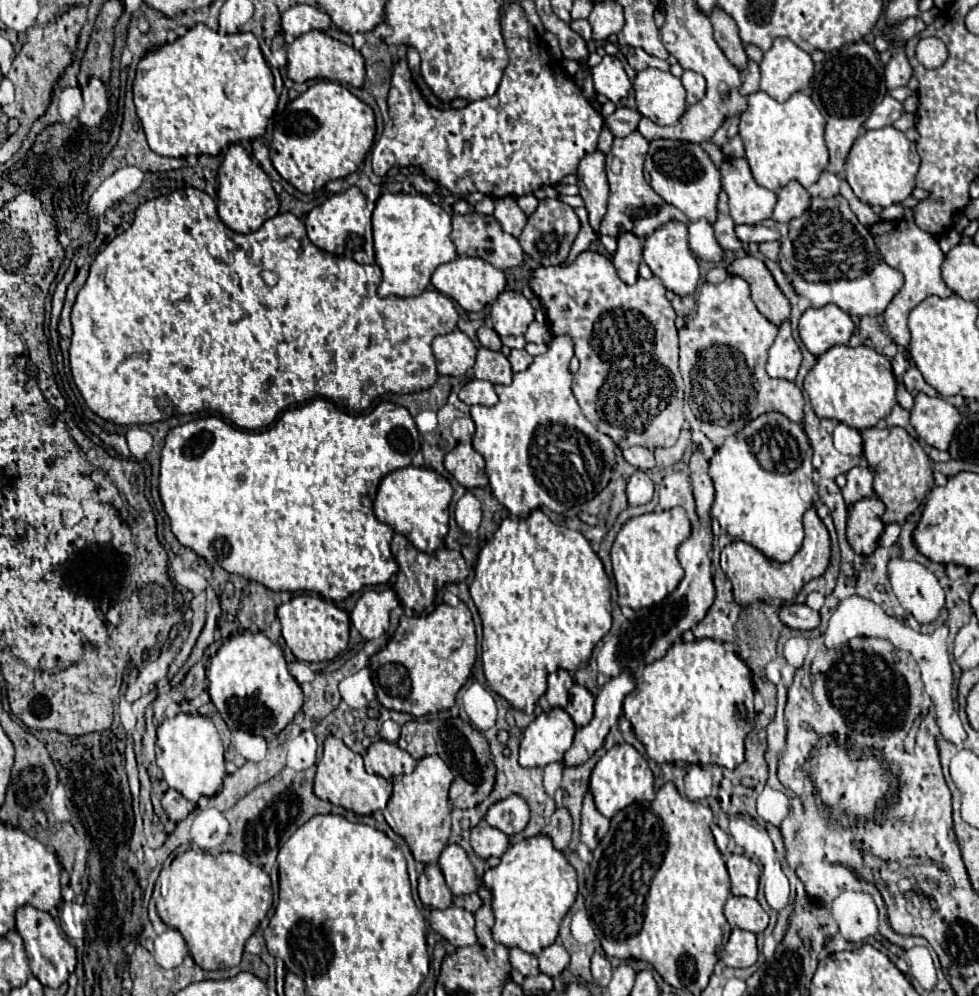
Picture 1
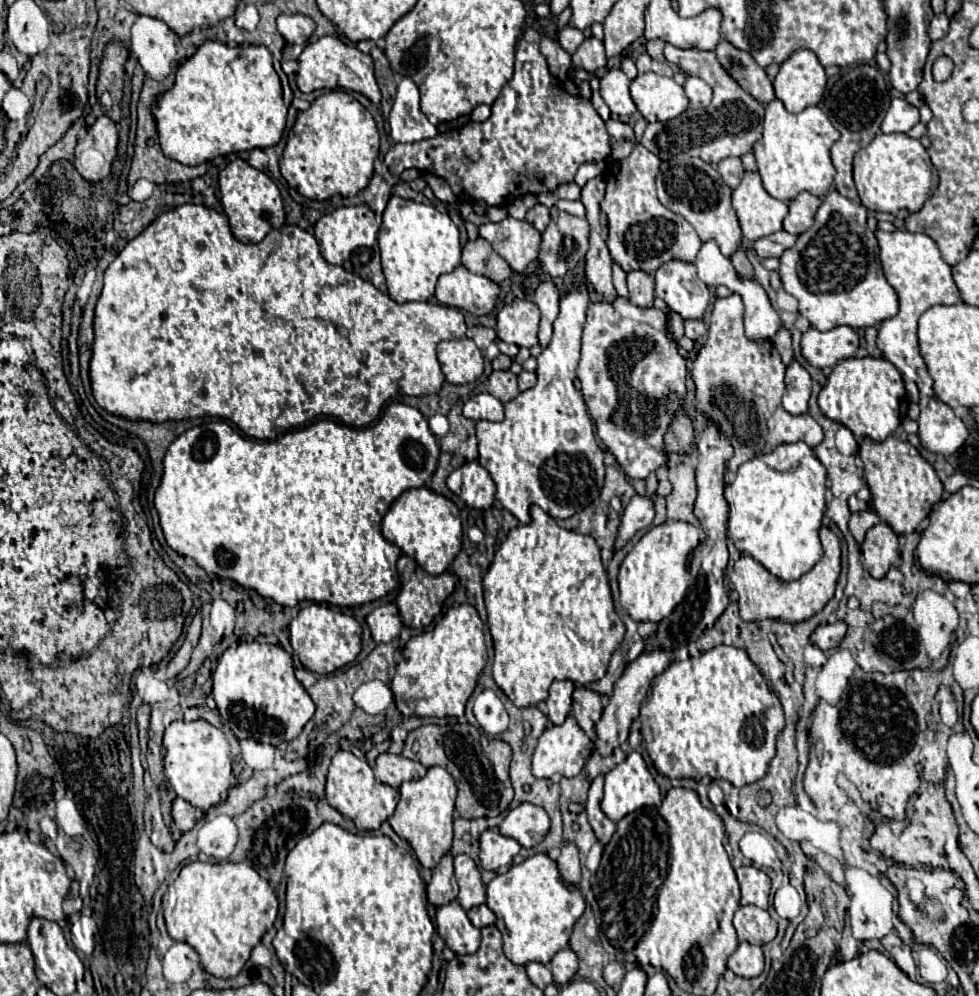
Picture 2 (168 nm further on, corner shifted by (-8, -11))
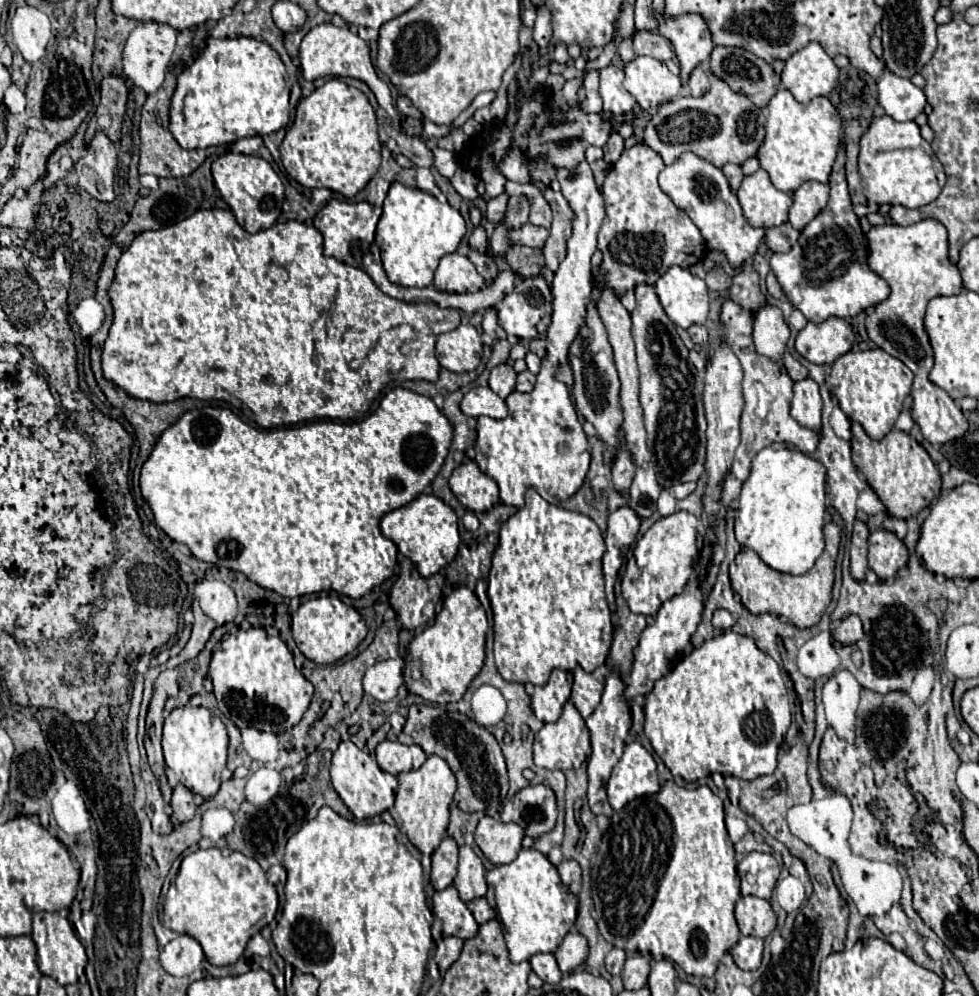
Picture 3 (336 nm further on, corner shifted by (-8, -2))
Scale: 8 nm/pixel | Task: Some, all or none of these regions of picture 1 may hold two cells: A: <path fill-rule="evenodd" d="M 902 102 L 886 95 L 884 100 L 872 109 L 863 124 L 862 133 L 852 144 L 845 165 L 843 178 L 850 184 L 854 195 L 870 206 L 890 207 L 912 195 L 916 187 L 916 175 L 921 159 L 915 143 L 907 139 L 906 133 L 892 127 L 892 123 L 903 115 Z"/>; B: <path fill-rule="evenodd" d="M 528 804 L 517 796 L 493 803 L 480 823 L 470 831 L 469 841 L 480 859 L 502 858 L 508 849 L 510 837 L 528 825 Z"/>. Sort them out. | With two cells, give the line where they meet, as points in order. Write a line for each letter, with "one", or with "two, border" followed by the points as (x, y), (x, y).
A: two, border (890, 126), (886, 125), (862, 131)
B: two, border (483, 820), (501, 830), (509, 838)

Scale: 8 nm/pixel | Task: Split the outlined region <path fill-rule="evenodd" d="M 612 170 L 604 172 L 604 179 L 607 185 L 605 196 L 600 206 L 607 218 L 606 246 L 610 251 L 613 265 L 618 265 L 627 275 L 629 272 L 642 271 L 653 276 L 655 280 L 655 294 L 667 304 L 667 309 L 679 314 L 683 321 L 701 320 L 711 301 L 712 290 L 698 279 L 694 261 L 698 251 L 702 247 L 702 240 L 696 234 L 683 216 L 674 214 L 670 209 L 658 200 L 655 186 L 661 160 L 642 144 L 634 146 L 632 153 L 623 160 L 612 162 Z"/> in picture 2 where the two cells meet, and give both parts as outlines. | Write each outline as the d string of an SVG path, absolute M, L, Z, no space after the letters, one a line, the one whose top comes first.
M637 144L628 157L610 165L612 170L604 172L607 188L600 206L607 218L606 246L613 265L622 268L626 275L642 271L653 276L670 260L694 263L702 240L683 216L674 214L658 200L655 180L661 165L660 158L642 144Z
M670 260L653 277L656 297L664 300L667 309L679 314L683 321L701 320L713 292L698 279L694 263Z

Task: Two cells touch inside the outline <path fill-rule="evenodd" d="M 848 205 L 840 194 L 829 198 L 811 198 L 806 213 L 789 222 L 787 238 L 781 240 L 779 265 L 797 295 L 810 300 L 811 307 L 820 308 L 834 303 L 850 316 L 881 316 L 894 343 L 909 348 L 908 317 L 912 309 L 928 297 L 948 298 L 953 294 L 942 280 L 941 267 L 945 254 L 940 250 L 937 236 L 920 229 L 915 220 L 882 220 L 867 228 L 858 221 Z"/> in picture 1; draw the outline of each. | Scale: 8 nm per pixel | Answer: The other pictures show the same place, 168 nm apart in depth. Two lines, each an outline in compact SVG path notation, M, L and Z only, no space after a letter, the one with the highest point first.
M840 194L829 198L811 198L811 205L806 213L789 222L787 238L781 240L779 265L797 295L810 300L811 307L820 308L827 303L834 303L850 316L882 317L890 301L902 289L904 276L898 269L883 261L869 228L858 221L848 205L848 201Z
M899 219L896 221L882 220L869 227L870 233L875 241L876 247L880 250L883 261L891 265L904 276L904 285L890 301L882 316L886 331L896 344L909 348L911 339L908 328L908 317L912 309L920 305L928 297L948 298L953 291L947 287L942 280L941 267L945 254L940 250L937 236L926 233L920 229L914 221Z

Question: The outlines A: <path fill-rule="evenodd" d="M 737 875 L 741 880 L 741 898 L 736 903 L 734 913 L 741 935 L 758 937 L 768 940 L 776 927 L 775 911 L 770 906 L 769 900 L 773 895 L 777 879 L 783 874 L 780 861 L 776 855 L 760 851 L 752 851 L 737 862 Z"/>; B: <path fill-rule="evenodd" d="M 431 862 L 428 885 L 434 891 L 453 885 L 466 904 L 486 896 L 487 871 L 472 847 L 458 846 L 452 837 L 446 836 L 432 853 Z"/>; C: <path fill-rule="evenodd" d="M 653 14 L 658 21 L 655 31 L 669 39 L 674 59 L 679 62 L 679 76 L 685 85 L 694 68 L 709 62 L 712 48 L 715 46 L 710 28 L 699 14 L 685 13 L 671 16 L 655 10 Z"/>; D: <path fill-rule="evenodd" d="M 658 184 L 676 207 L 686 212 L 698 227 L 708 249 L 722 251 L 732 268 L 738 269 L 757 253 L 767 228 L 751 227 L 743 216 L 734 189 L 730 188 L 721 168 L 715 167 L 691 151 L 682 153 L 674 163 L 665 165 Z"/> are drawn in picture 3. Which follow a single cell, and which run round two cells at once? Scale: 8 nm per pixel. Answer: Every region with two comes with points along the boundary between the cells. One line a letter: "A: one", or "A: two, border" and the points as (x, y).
A: two, border (741, 896), (751, 894), (768, 900)
B: two, border (459, 846), (458, 862), (456, 874), (452, 881), (453, 884)
C: one
D: one

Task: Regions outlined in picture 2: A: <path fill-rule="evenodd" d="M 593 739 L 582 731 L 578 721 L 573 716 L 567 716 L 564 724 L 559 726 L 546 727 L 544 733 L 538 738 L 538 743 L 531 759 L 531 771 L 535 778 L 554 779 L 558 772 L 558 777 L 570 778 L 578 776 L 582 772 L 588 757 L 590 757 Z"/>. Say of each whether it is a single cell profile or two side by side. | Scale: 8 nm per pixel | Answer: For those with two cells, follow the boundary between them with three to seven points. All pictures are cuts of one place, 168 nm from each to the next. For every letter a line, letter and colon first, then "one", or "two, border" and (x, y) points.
A: one

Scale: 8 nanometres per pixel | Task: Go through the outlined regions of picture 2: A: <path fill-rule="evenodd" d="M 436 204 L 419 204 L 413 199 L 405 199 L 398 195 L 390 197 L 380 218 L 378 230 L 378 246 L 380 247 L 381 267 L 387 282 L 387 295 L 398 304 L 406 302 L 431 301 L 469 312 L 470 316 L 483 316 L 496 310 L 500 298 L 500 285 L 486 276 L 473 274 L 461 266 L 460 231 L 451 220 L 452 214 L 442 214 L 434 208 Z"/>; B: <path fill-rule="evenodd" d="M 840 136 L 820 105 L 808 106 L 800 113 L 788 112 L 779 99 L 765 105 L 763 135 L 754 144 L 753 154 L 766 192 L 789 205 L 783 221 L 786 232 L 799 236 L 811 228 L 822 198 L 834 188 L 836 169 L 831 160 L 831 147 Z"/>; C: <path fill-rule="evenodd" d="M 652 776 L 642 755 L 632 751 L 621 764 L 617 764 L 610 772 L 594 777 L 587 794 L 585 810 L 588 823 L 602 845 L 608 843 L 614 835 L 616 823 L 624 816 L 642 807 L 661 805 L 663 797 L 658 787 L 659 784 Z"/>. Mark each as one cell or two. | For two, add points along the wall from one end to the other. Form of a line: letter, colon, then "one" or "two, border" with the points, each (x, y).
A: two, border (460, 266), (458, 265), (450, 271), (442, 273), (437, 278), (434, 284), (434, 299)
B: two, border (821, 198), (810, 191), (803, 190), (788, 203)
C: two, border (605, 775), (600, 808), (615, 823)

